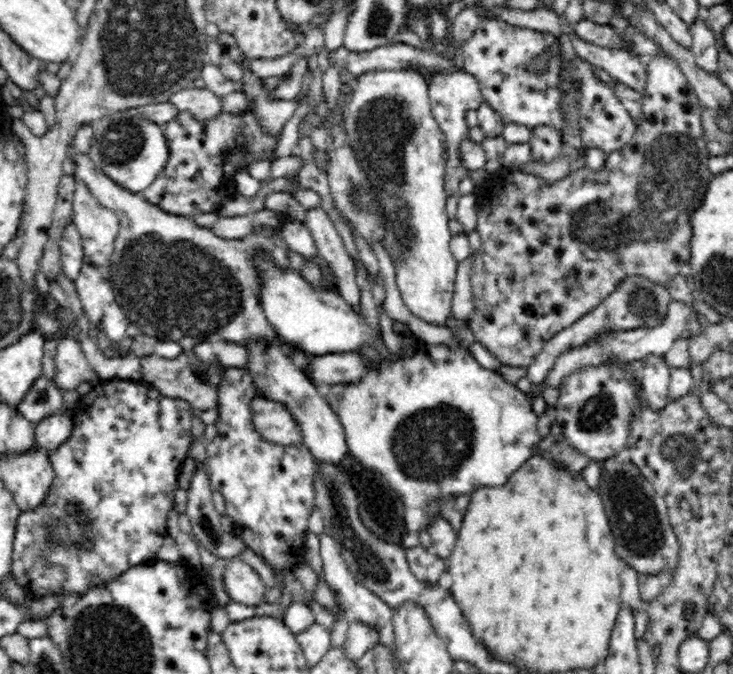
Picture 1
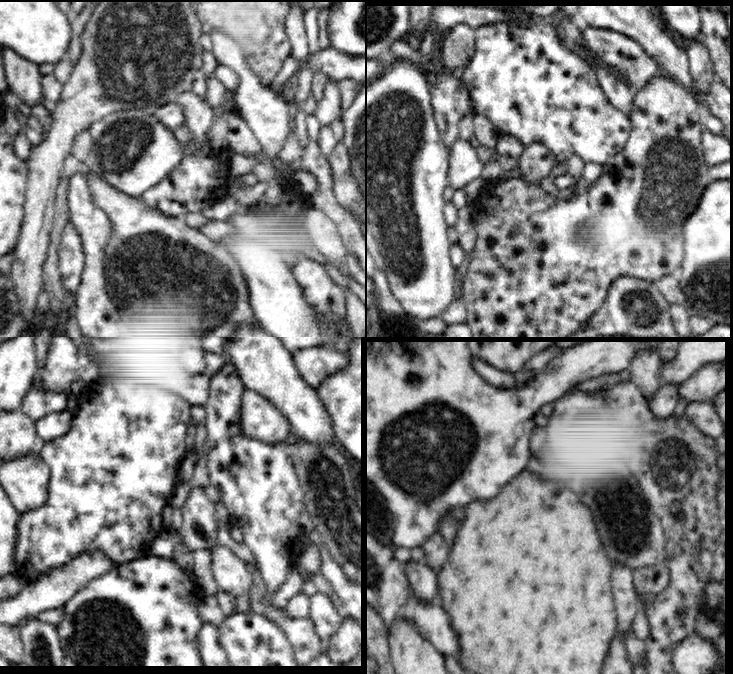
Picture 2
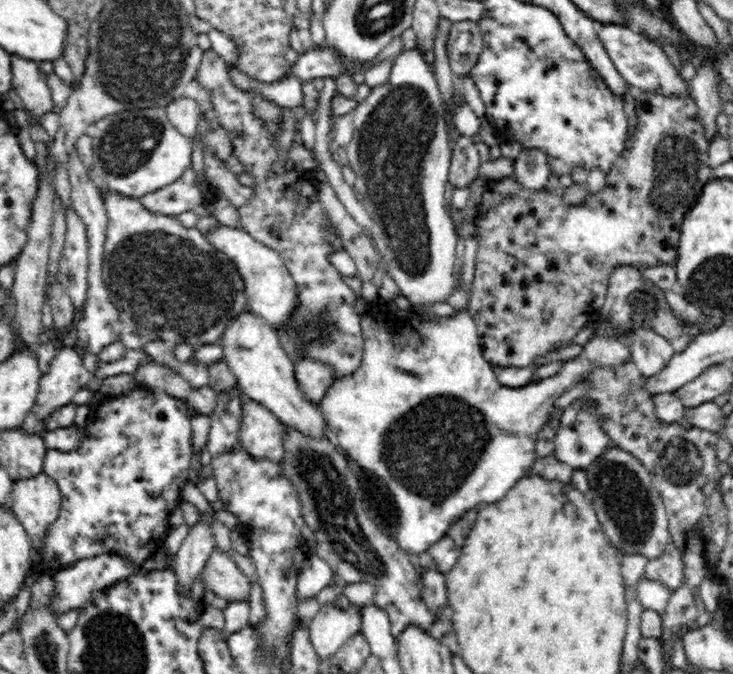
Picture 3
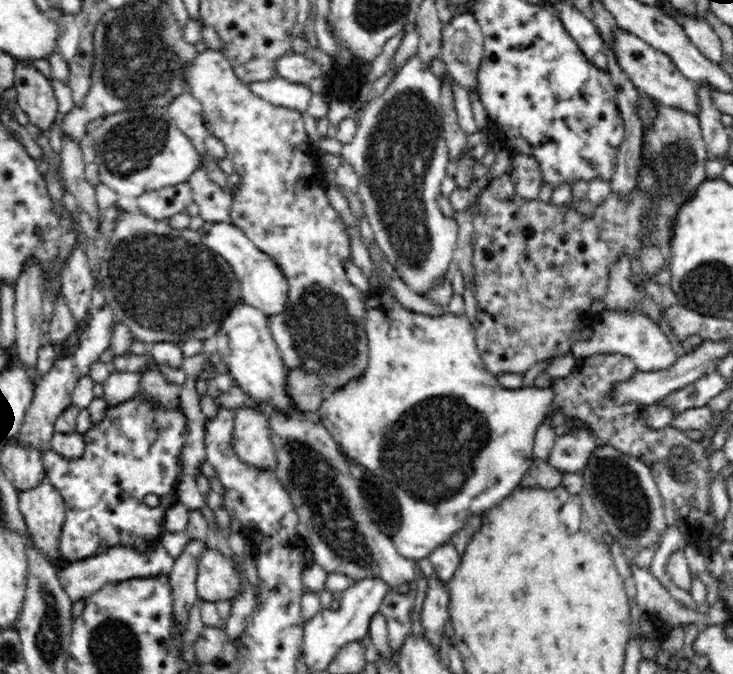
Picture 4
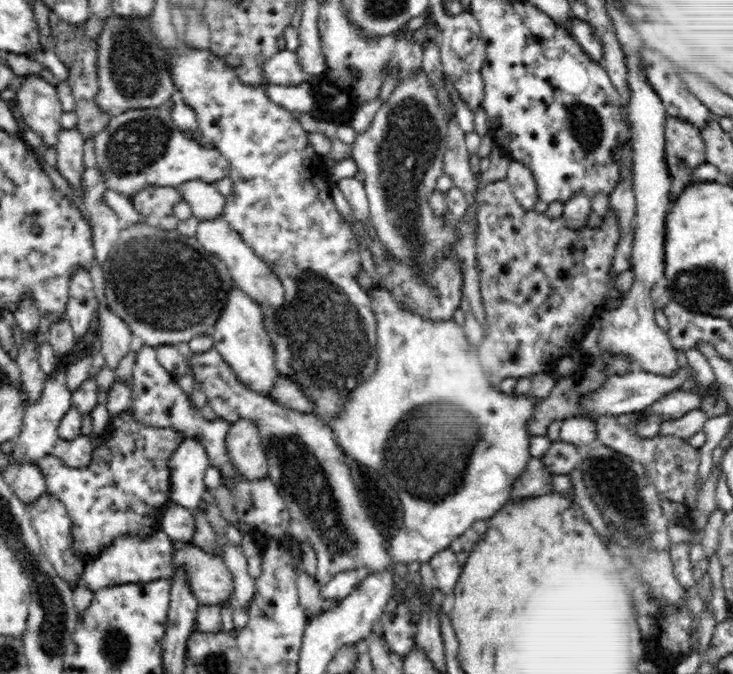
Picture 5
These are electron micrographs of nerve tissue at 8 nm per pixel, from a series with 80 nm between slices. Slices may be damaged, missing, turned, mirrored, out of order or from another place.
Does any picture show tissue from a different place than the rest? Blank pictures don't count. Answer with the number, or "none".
none

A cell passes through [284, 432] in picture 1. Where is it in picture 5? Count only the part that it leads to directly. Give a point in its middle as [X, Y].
[244, 446]

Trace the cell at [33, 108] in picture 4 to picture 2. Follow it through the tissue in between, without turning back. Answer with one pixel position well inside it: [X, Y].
[25, 79]

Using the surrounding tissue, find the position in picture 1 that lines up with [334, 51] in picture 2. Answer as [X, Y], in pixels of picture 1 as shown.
[336, 50]

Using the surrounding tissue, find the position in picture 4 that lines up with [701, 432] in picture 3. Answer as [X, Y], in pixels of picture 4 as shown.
[701, 432]

